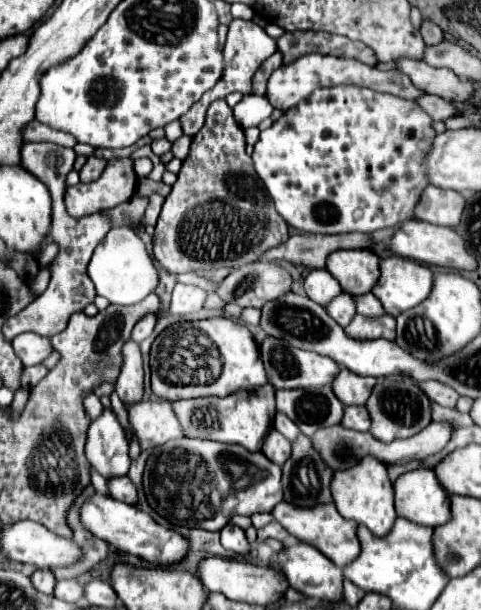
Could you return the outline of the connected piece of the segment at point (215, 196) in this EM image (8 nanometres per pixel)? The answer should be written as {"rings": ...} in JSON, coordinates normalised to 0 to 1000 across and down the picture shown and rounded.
{"rings":[[[466,162],[441,169],[424,208],[399,225],[395,251],[358,303],[358,316],[337,336],[320,382],[320,425],[349,448],[503,438],[595,392],[599,369],[574,349],[545,293],[524,274],[503,208]]]}

